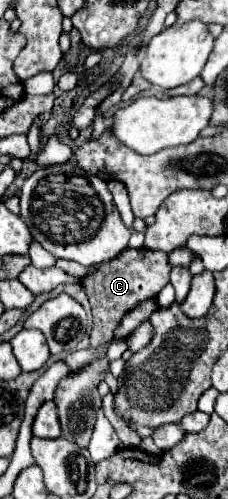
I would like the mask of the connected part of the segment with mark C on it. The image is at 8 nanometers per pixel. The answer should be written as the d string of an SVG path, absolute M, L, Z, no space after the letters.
M126 250L118 258L100 264L98 270L88 274L84 278L84 290L92 306L92 332L90 332L90 348L96 348L100 344L106 344L114 338L114 328L118 326L120 318L140 304L142 300L158 296L158 292L168 284L168 274L170 274L170 264L168 256L152 250Z

